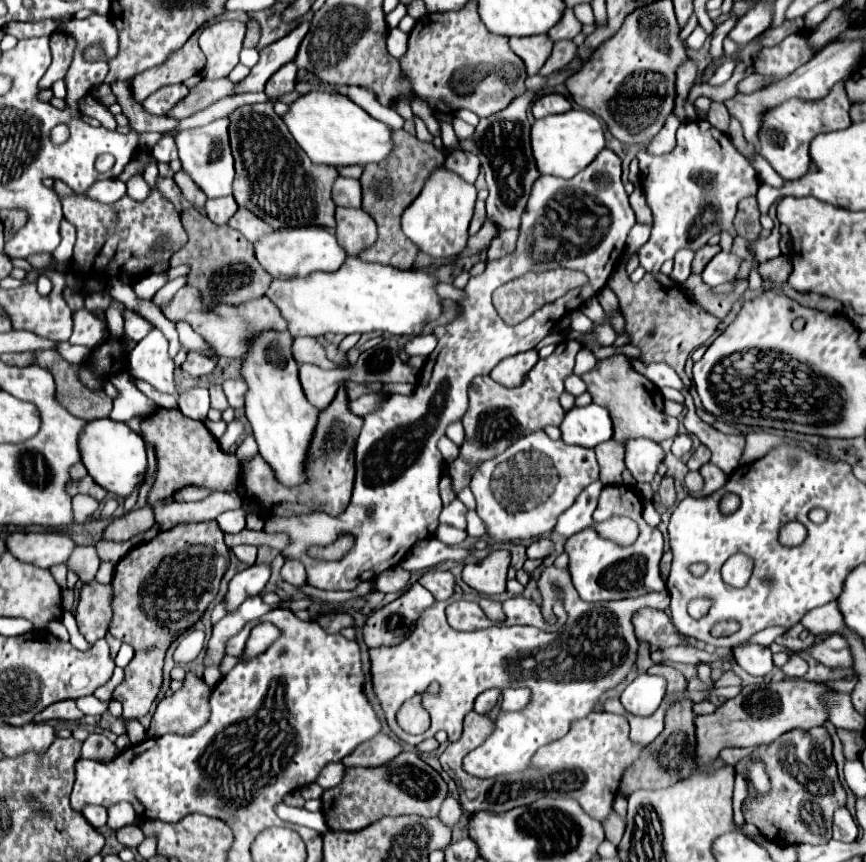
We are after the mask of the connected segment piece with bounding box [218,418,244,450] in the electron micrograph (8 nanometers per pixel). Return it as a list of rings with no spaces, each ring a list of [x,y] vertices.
[[[232,420],[230,424],[228,424],[228,430],[226,430],[226,434],[218,440],[220,442],[220,446],[222,446],[222,450],[226,450],[228,446],[232,446],[232,444],[236,444],[236,442],[240,442],[240,438],[244,436],[244,424],[240,422],[240,420]]]

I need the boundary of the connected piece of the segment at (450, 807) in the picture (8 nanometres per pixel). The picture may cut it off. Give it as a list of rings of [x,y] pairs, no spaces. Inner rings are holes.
[[[448,796],[446,800],[444,800],[444,804],[442,804],[442,810],[440,810],[440,820],[442,820],[442,824],[446,824],[448,828],[454,828],[456,824],[458,824],[458,820],[460,820],[460,816],[462,816],[462,808],[460,808],[459,802],[456,802],[456,799],[452,796]]]

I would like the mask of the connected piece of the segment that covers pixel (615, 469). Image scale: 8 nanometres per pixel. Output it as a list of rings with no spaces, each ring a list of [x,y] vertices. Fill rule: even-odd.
[[[616,440],[602,442],[594,448],[596,460],[600,464],[600,482],[604,486],[610,484],[622,484],[622,470],[624,470],[624,444]]]

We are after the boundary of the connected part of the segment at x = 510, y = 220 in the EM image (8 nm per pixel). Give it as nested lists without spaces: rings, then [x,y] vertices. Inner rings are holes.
[[[532,90],[518,96],[516,100],[510,102],[508,108],[488,118],[482,118],[480,124],[476,126],[474,138],[470,138],[468,142],[460,142],[462,150],[478,156],[486,172],[486,182],[490,190],[490,196],[486,198],[486,214],[496,224],[498,232],[520,228],[520,218],[526,210],[532,184],[540,178],[536,160],[532,156],[532,148],[530,148],[530,122],[526,118],[530,102],[536,96],[538,92],[532,92]]]

